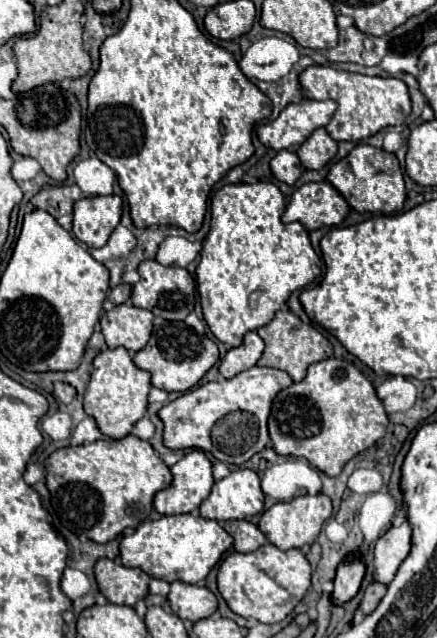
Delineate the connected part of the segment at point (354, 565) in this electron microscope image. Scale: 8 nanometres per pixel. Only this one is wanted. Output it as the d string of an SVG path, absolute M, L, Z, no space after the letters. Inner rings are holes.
M349 552L337 568L335 590L331 594L333 602L335 604L345 604L347 600L351 600L357 594L363 576L365 576L365 564L361 560L361 554L359 552Z

